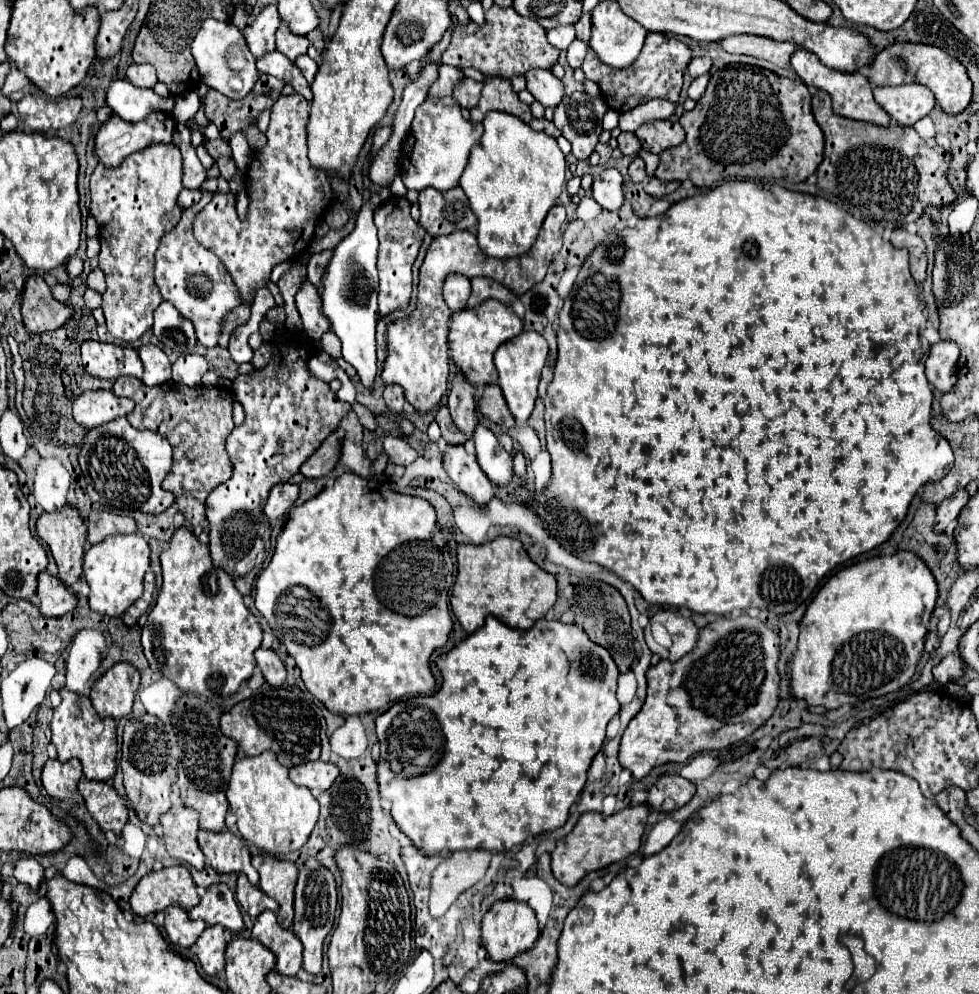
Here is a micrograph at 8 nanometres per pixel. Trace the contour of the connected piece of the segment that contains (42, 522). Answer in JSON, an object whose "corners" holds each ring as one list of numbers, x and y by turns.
{"corners":[[74,507,42,513,36,523,38,537,50,547,58,565,58,577,72,587,82,577,82,557,86,543,86,525]]}

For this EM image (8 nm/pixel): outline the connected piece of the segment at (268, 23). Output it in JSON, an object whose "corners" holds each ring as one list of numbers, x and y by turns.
{"corners":[[276,3,264,7,254,21,244,29,244,37,246,43,252,51,252,55,256,59,262,59,262,55,266,55,268,51,274,51,274,33,280,25,280,15,276,9]]}

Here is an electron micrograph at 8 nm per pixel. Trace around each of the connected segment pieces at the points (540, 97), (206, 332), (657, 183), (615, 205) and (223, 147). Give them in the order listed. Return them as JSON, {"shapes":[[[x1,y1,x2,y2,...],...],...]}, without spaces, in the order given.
{"shapes":[[[530,69,526,75,526,89,544,107,556,107,564,97,564,85,548,69]],[[204,191,202,199,184,211,178,227,174,227,170,235,162,237,162,243,156,251,156,269,154,269,156,285,164,301,170,301,186,319,194,323,196,337,204,347,218,345,224,317,242,303,238,287,230,277,230,273,226,271,226,267,222,265,222,261,214,253,200,247,192,235,192,221,196,213,204,209,212,201,212,197,214,193]],[[650,177,648,183,644,185,644,189,646,189,646,193,650,193,650,195,654,195,654,197,666,195,666,183,660,181,660,179,656,179,656,177]],[[604,169,592,185,592,197,604,209,620,209,624,203,624,177,618,169]],[[216,139,216,141,208,141,208,153,214,157,214,161,218,161,220,157,230,157,232,149,230,143,226,139]]]}

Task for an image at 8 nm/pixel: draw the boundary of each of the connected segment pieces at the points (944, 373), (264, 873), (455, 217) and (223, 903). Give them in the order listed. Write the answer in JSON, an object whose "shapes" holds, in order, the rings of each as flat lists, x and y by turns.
{"shapes":[[[938,341,930,347,930,355,926,359,926,377,928,381,942,393,954,389,958,377,958,363,960,347,956,341]],[[256,855,252,857,252,865,260,871,260,889,280,905,280,927,290,929,294,917,294,887,298,879,296,865,274,855]],[[454,187,450,191,424,189,420,191,420,225,432,235,448,235,458,229,474,231,476,217,470,209,470,203,462,191,462,187]],[[224,883,210,885,200,903,188,915,190,919,202,919,208,925,222,925,234,933,244,927,236,897]]]}

